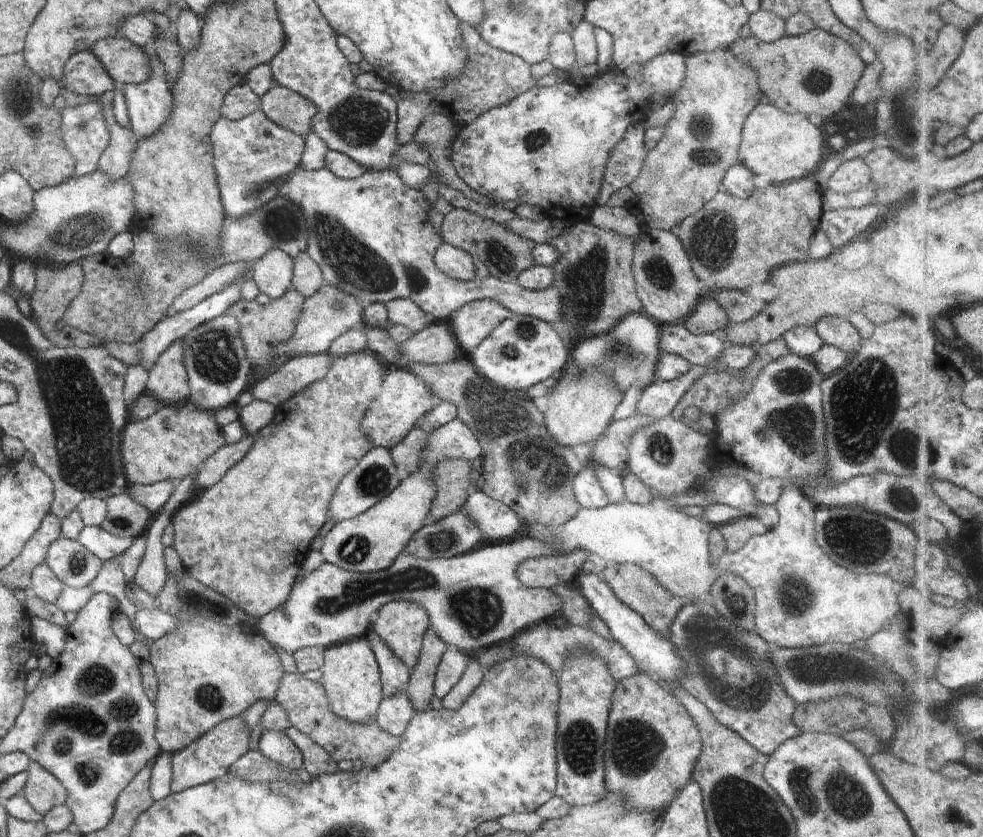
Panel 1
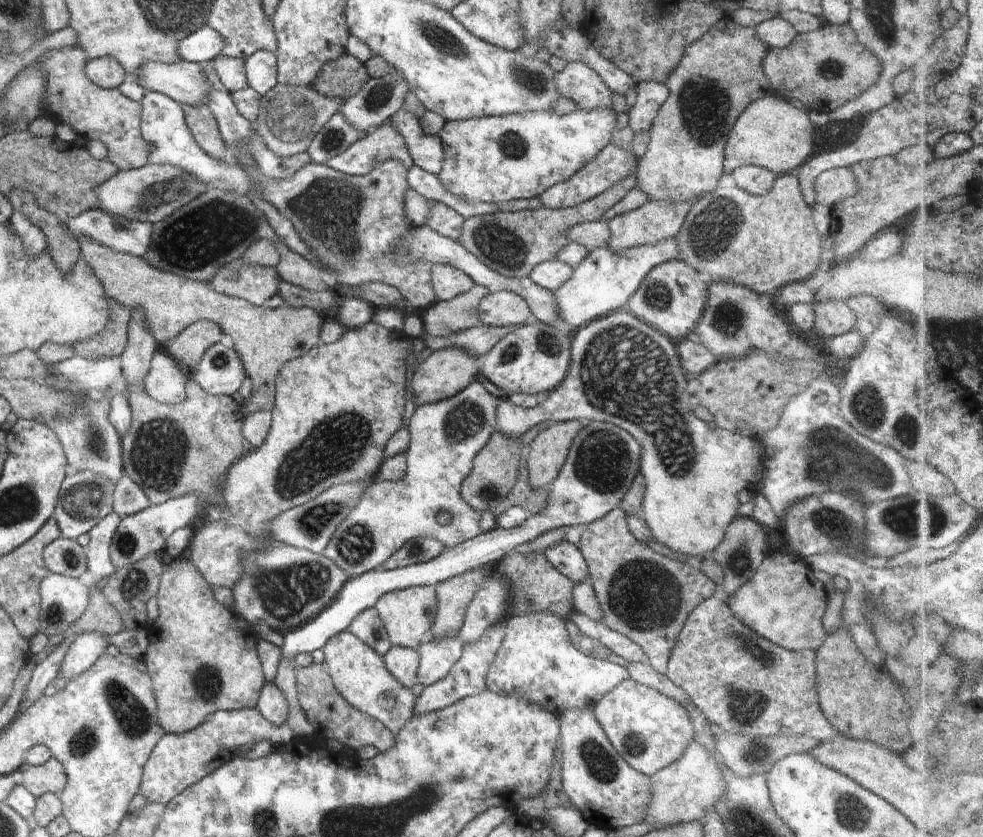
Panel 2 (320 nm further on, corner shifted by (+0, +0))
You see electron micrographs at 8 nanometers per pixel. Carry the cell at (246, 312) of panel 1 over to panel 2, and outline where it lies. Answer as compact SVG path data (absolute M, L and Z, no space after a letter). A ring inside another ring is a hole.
M78 235L77 241L82 258L85 259L88 266L92 267L107 296L110 299L116 299L123 306L128 306L130 309L140 309L145 316L147 329L157 340L160 348L164 348L168 341L180 334L180 331L183 331L188 325L202 319L211 320L222 329L223 333L232 338L234 342L233 349L240 355L245 371L253 382L251 397L247 398L246 401L241 399L243 408L250 413L250 416L260 411L271 412L274 408L275 395L277 393L275 379L282 366L292 359L304 356L316 345L321 344L320 331L326 319L313 308L292 308L284 304L284 306L277 309L266 309L264 306L250 304L244 299L220 294L208 283L193 281L184 277L180 278L177 274L157 269L145 258L109 249L90 237Z

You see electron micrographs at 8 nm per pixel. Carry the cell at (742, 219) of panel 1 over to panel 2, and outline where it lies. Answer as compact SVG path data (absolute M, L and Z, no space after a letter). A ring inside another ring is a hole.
M799 168L794 169L790 173L777 175L772 190L765 195L753 195L738 186L734 187L716 187L712 192L704 193L700 199L691 205L691 209L686 215L686 220L676 236L677 247L680 249L681 258L686 264L689 264L694 270L703 270L711 276L711 281L721 283L734 283L737 285L747 286L750 290L756 291L758 294L769 294L772 296L784 285L795 283L798 281L806 281L813 276L821 262L821 244L824 237L819 233L813 219L813 207L804 202L803 194L798 180Z

